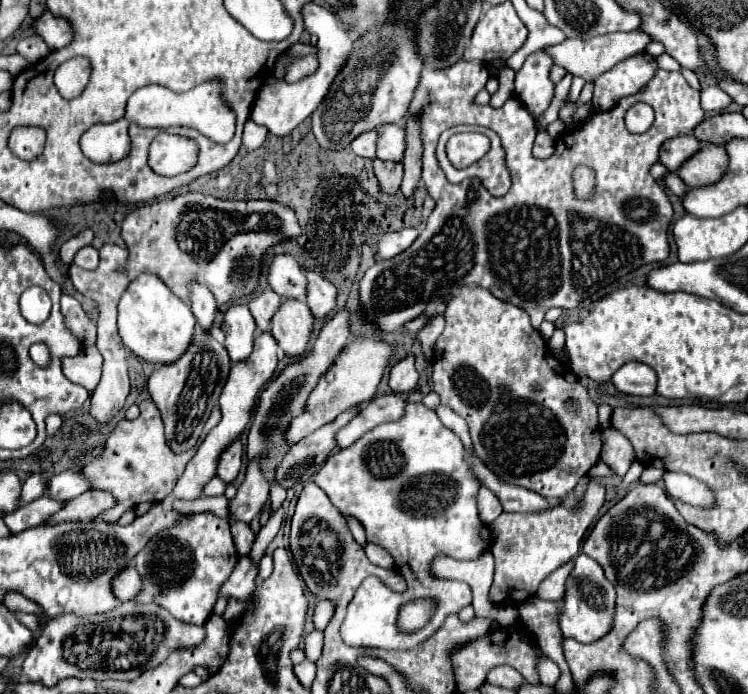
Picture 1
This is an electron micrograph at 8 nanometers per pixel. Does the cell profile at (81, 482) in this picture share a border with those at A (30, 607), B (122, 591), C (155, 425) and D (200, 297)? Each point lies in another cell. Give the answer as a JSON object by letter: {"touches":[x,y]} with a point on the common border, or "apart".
{"A":"apart","B":"apart","C":{"touches":[86,477]},"D":"apart"}

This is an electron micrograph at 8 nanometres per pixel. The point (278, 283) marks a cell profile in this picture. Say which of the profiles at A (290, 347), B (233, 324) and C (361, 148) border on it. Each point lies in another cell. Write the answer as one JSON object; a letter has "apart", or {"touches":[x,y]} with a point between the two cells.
{"A":{"touches":[294,299]},"B":"apart","C":"apart"}

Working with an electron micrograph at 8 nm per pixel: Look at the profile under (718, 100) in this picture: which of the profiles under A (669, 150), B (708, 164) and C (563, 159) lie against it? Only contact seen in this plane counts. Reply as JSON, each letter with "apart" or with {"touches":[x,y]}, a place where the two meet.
{"A":"apart","B":"apart","C":{"touches":[701,104]}}

